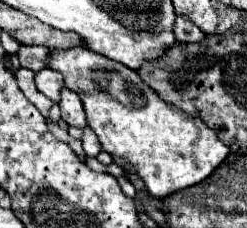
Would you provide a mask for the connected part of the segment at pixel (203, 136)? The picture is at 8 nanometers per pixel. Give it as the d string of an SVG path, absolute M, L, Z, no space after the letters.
M71 47L67 51L53 51L49 67L59 71L65 79L67 89L75 91L81 97L85 105L87 125L95 131L101 149L107 151L119 167L137 173L143 179L151 197L165 199L185 187L197 185L199 181L209 177L229 155L227 145L219 141L213 129L209 129L201 119L189 117L175 105L163 101L151 87L143 85L143 81L133 69L121 63L115 63L87 47Z

